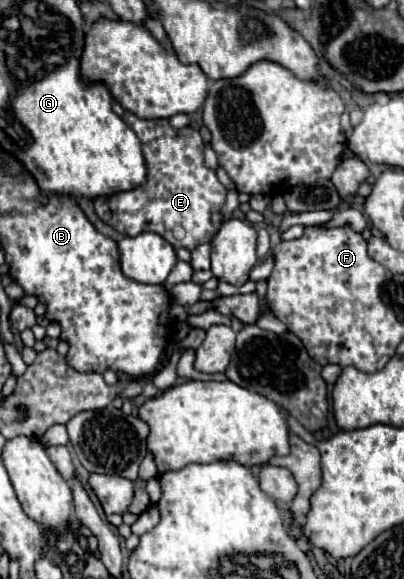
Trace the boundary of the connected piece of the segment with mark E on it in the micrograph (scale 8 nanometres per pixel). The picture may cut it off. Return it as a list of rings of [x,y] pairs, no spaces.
[[[126,113],[124,121],[142,141],[142,151],[148,165],[148,181],[138,189],[118,193],[110,199],[98,197],[94,201],[96,215],[122,235],[138,235],[146,231],[158,233],[174,249],[184,247],[192,251],[198,245],[212,241],[216,233],[216,227],[212,225],[212,213],[222,209],[226,201],[226,187],[218,181],[216,173],[204,165],[200,133],[192,127],[174,129],[166,119],[138,119],[132,113]]]

